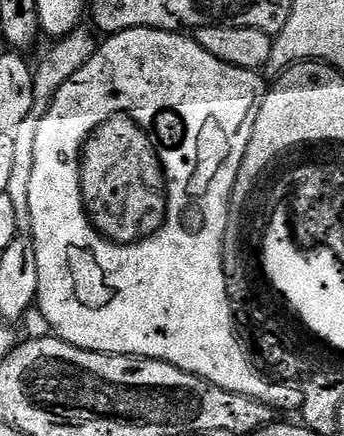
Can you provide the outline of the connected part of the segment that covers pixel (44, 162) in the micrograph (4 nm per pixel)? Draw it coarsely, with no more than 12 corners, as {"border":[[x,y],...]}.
{"border":[[110,35],[40,120],[37,309],[298,411],[243,362],[225,201],[265,85]]}

